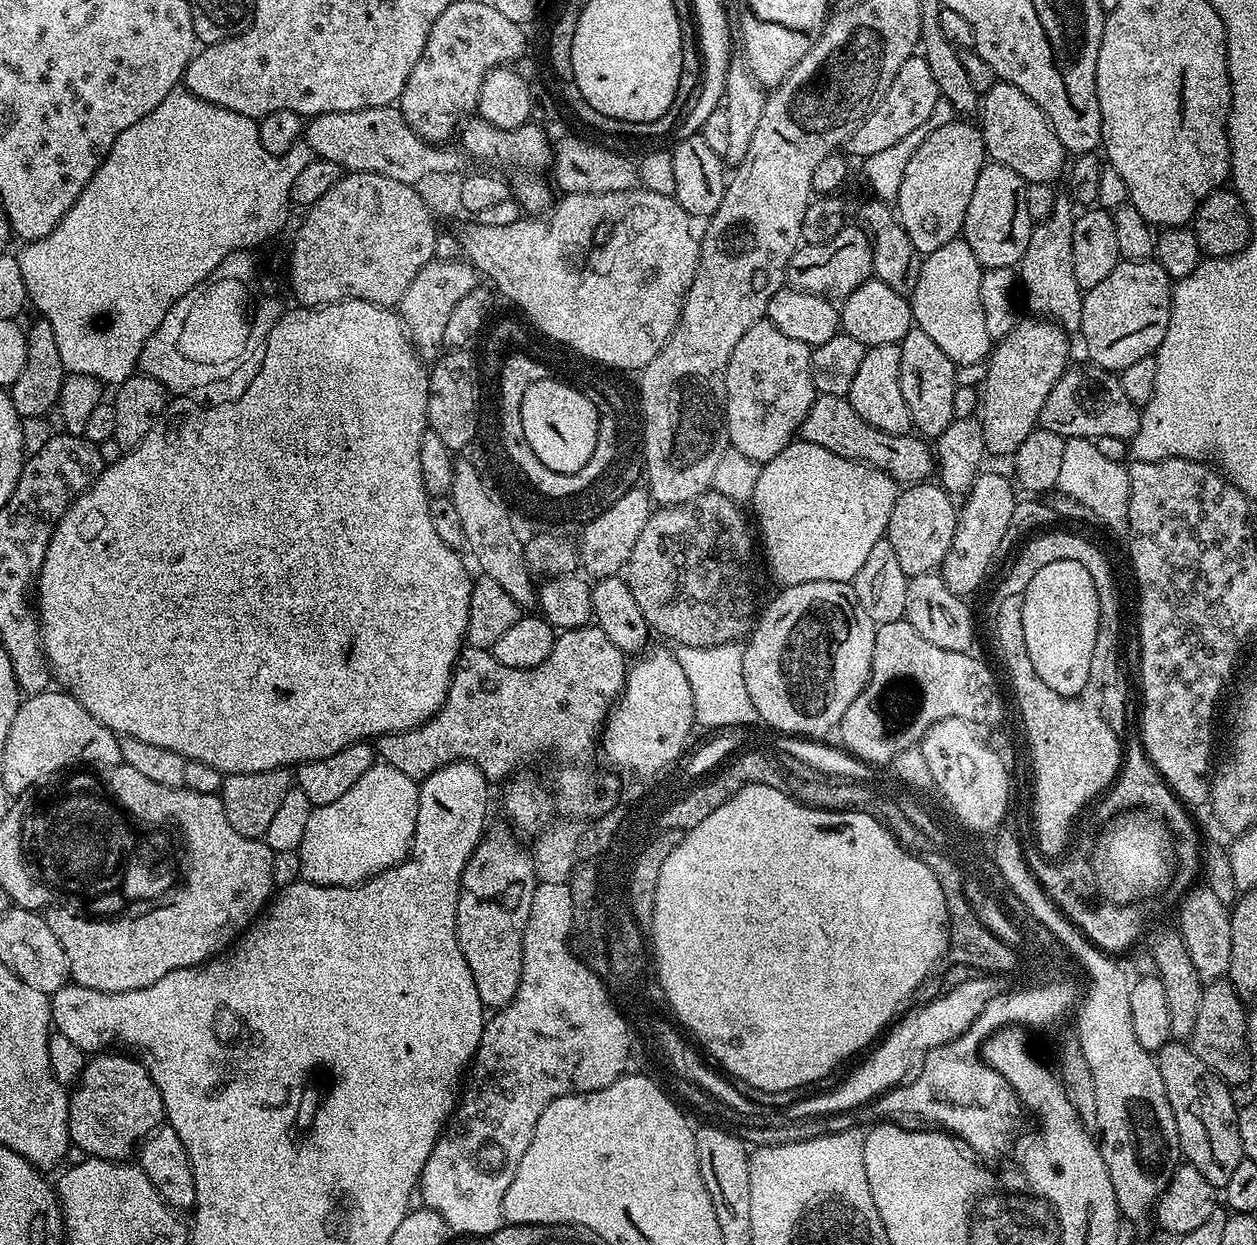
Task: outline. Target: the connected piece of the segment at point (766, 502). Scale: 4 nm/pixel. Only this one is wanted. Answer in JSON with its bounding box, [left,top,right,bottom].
[750,442,898,586]

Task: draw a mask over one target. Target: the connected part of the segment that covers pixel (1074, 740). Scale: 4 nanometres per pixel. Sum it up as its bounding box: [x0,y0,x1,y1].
[1006,530,1124,858]

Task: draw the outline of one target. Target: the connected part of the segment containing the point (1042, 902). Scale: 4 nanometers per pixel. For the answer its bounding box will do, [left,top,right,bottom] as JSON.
[1001,858,1182,1220]

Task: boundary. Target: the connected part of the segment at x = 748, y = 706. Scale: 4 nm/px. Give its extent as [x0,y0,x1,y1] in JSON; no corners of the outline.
[675,641,757,730]

